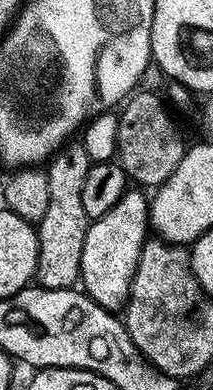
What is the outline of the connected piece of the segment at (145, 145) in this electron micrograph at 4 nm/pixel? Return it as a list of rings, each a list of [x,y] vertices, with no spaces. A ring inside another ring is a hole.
[[[136,91],[122,106],[123,113],[118,114],[117,161],[126,170],[128,178],[139,187],[163,185],[169,179],[169,175],[177,171],[177,163],[181,163],[185,152],[183,137],[179,134],[170,111],[167,110],[168,102],[164,101],[155,93]]]

